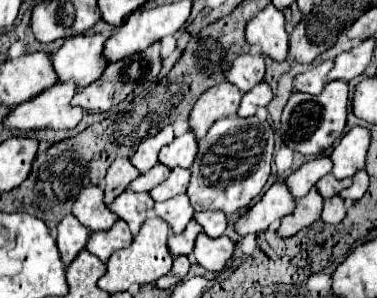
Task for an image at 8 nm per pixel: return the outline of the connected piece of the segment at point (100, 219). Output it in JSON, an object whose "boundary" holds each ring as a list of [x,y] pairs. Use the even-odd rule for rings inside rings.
{"boundary":[[[83,187],[71,207],[71,215],[79,219],[81,225],[85,225],[89,231],[107,231],[117,219],[107,211],[107,205],[103,203],[103,189],[99,187]]]}

